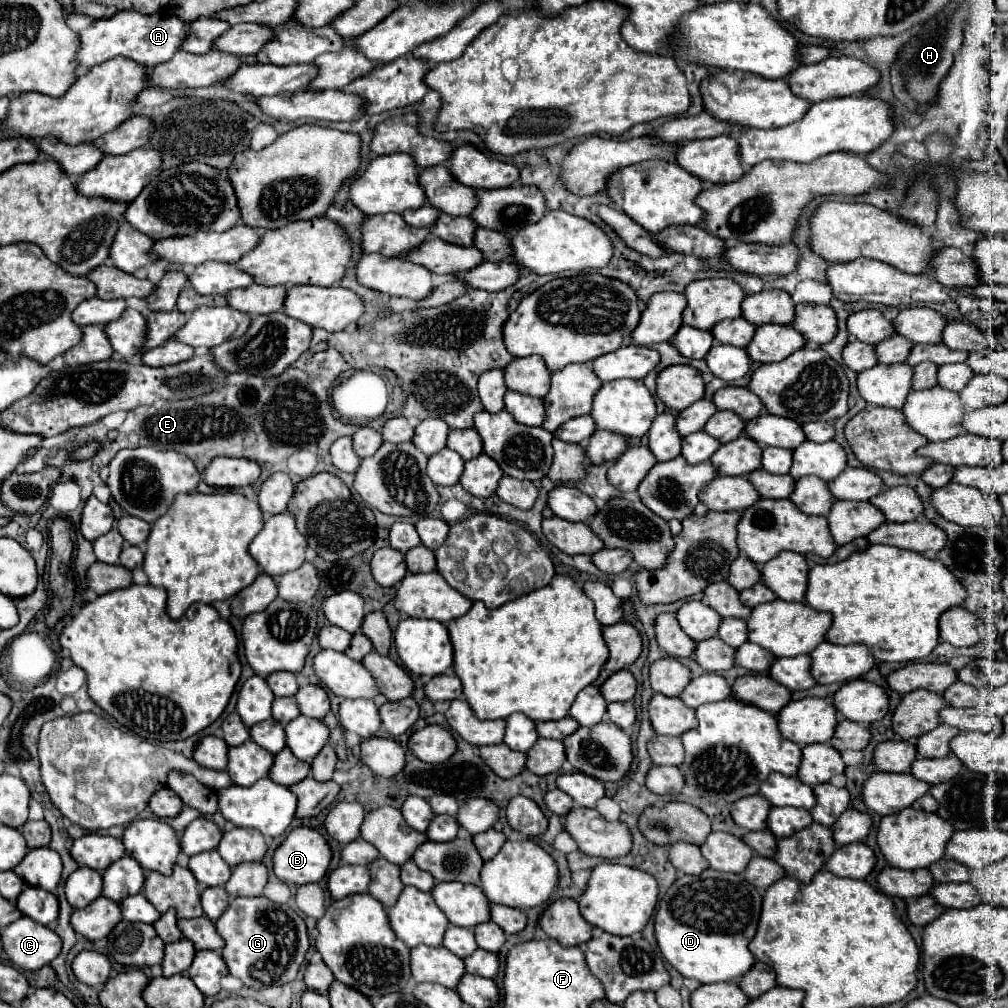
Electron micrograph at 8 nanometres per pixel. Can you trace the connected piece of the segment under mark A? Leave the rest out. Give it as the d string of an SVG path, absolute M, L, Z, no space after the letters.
M123 10L117 12L111 18L97 20L91 28L85 28L81 32L81 50L77 54L81 68L93 68L105 60L111 60L113 56L125 56L133 58L139 64L145 64L149 68L155 68L157 64L173 58L177 50L181 50L181 44L185 42L189 34L189 26L169 12L157 12L151 16Z

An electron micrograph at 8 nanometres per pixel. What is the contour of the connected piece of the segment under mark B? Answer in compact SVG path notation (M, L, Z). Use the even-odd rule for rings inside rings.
M299 826L273 854L273 872L285 884L319 882L329 868L331 848L313 828Z

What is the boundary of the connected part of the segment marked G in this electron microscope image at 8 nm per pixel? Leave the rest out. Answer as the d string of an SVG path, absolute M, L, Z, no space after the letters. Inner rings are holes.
M263 896L233 898L215 922L215 928L225 940L221 956L229 968L229 974L237 976L249 988L287 984L295 980L309 948L303 918L297 916L297 912L287 904L275 904Z

